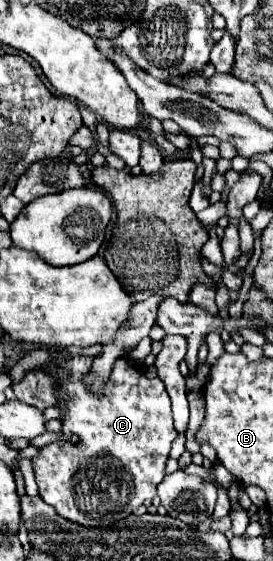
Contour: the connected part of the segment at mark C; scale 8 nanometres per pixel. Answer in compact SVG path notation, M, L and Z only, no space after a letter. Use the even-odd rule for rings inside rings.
M73 356L59 358L57 362L47 366L47 370L53 372L53 376L59 380L57 396L63 402L61 432L65 438L41 448L41 454L31 460L39 486L39 496L47 504L51 504L57 514L83 526L101 528L127 518L137 506L149 504L155 498L155 488L165 476L165 462L169 458L171 442L177 438L177 430L173 426L171 416L171 398L159 378L143 376L139 368L129 366L125 358L121 358L115 362L113 374L103 390L103 396L97 396L85 390L85 384L81 382L83 374L89 372L91 360L91 356ZM69 434L77 436L77 444L69 442Z

